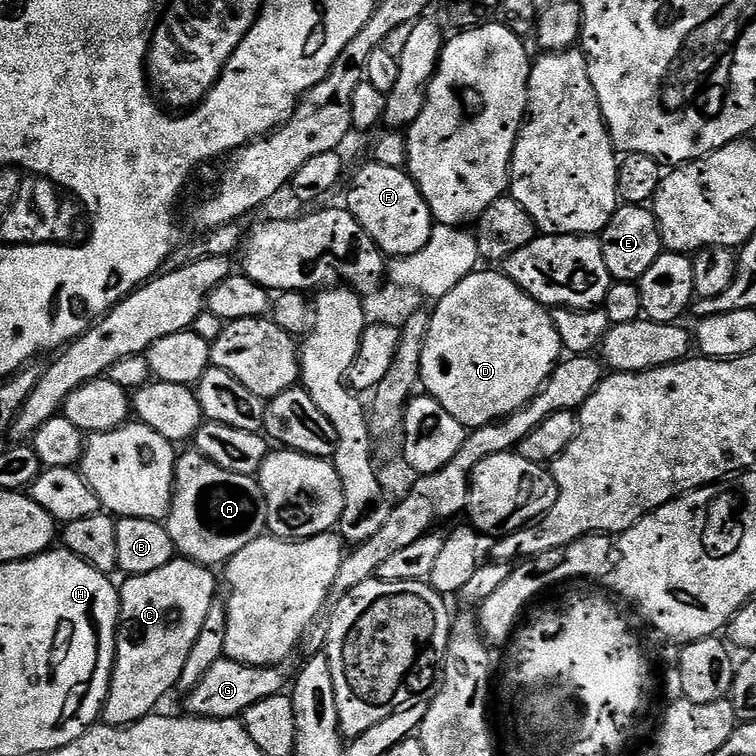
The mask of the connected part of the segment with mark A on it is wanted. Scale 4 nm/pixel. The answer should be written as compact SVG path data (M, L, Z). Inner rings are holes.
M181 451L176 458L176 483L166 527L177 553L205 566L227 565L250 542L265 535L268 511L256 476L234 474L210 462L201 452Z

